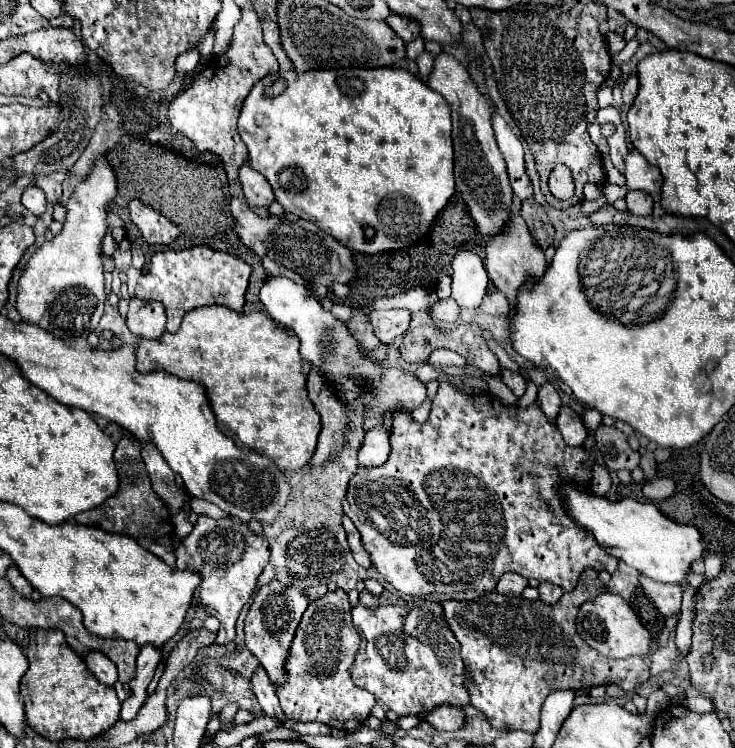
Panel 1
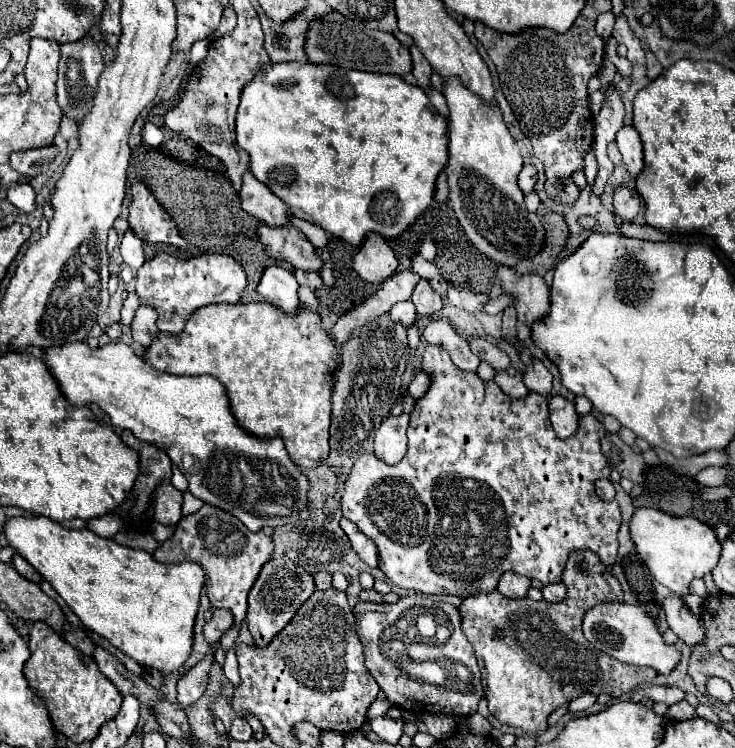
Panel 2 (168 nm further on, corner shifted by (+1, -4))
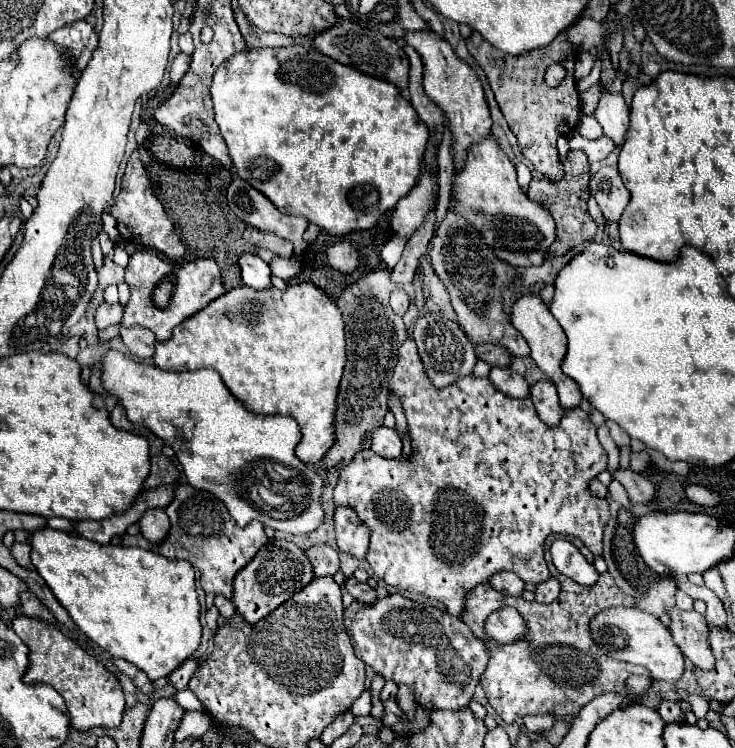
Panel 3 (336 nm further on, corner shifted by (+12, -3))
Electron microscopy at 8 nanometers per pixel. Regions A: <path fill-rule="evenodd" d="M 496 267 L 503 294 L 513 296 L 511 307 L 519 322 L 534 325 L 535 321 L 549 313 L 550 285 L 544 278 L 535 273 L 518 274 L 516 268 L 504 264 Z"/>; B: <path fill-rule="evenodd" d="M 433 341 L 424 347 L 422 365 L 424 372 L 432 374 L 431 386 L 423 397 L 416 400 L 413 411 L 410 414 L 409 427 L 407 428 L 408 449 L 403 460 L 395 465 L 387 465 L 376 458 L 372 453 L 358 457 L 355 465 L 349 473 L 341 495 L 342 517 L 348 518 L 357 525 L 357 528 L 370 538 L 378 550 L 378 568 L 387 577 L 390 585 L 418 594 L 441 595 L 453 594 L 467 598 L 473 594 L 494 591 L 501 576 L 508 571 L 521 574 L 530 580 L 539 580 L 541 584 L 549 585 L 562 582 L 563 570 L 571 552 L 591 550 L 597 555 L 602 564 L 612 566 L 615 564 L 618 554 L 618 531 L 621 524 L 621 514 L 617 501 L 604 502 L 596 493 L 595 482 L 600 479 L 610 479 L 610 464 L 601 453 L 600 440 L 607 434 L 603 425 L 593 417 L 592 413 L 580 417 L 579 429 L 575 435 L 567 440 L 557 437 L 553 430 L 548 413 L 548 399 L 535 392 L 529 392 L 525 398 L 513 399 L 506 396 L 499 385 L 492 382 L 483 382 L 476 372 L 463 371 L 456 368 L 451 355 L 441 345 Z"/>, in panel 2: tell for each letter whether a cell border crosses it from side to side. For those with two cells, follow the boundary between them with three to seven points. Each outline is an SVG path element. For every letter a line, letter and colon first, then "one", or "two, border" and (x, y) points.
A: one
B: one

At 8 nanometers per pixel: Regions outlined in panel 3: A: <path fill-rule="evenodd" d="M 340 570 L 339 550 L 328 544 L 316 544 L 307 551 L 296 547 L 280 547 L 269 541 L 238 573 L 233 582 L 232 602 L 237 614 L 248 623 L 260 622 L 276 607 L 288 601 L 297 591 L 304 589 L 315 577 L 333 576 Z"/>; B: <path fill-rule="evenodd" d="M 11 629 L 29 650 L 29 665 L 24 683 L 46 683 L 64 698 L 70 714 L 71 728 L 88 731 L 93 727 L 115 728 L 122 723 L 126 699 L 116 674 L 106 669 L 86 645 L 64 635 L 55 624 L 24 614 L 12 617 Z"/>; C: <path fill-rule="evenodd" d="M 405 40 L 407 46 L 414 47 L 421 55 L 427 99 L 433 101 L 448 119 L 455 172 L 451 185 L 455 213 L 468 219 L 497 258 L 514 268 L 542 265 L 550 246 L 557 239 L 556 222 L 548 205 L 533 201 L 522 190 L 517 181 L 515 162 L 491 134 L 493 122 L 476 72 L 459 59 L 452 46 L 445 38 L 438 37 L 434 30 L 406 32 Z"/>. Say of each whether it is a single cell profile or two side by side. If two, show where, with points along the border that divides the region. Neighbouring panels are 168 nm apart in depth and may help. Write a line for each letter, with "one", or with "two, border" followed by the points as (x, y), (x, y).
A: two, border (305, 551), (304, 554), (310, 562), (315, 576)
B: one
C: two, border (491, 134), (476, 142), (467, 151), (466, 158), (456, 173)

